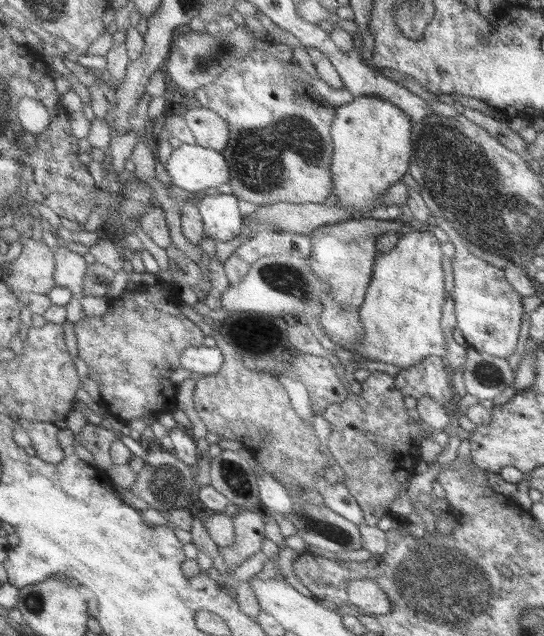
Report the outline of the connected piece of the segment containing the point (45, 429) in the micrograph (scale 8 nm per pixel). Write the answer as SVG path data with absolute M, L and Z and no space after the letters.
M21 419L21 428L26 430L32 439L32 445L37 455L45 461L61 463L66 458L66 453L59 443L59 427L55 423L31 421Z

